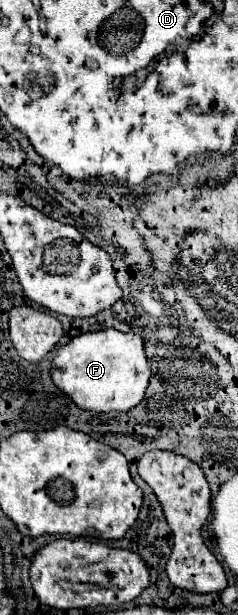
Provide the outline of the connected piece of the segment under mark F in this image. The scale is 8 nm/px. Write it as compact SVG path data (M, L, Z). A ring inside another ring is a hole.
M98 330L72 338L56 352L52 360L52 380L80 408L94 412L128 412L144 400L150 384L150 364L144 352L144 340L132 332Z

